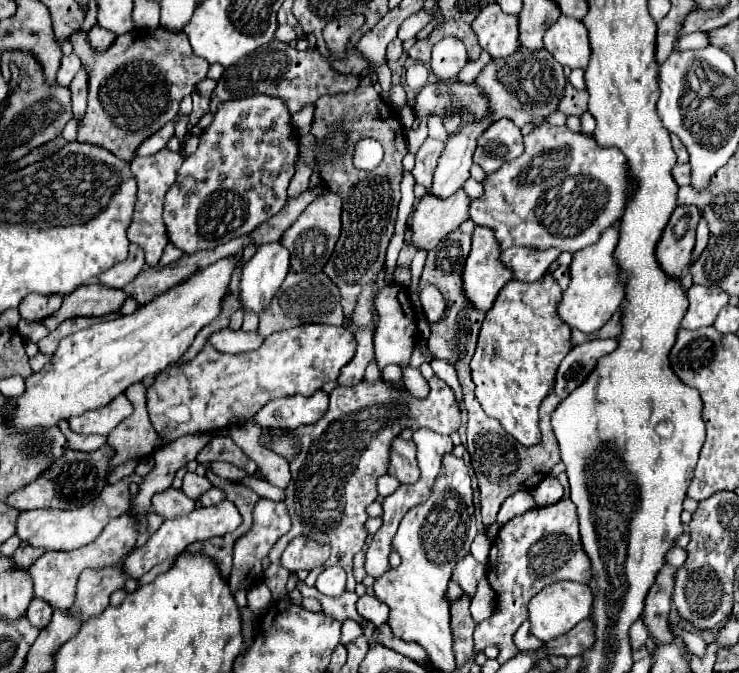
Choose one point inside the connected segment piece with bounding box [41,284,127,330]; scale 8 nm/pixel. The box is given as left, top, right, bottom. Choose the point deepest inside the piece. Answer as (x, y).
(93, 300)

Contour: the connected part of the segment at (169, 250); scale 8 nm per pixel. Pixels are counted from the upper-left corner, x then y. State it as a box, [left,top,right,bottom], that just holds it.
[159,242,183,264]

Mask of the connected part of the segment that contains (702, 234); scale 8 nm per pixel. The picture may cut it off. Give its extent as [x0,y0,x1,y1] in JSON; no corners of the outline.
[693,218,709,260]

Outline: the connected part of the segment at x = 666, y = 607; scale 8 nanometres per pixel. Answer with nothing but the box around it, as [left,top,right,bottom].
[643,564,677,644]

